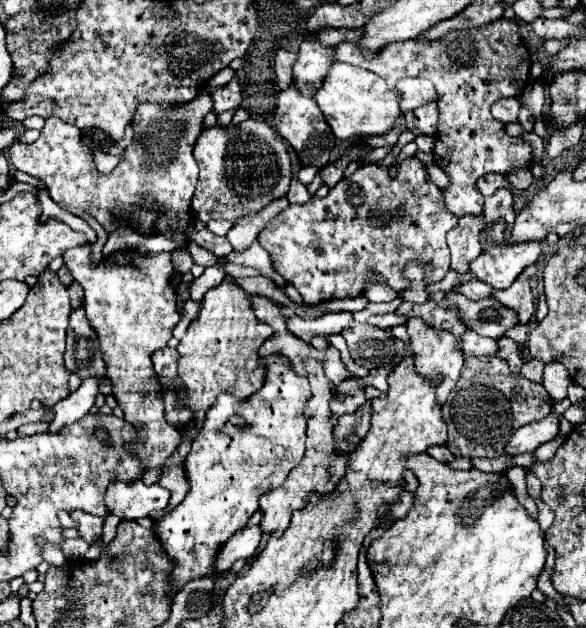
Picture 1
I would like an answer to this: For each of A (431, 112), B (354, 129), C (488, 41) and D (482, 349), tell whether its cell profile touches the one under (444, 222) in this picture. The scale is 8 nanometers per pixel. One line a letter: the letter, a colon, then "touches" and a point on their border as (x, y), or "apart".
A: apart
B: apart
C: touches (446, 207)
D: apart

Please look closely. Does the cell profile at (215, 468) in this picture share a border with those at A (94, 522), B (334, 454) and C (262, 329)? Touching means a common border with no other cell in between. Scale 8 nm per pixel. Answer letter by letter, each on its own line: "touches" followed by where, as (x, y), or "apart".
A: apart
B: touches (306, 431)
C: touches (234, 395)

